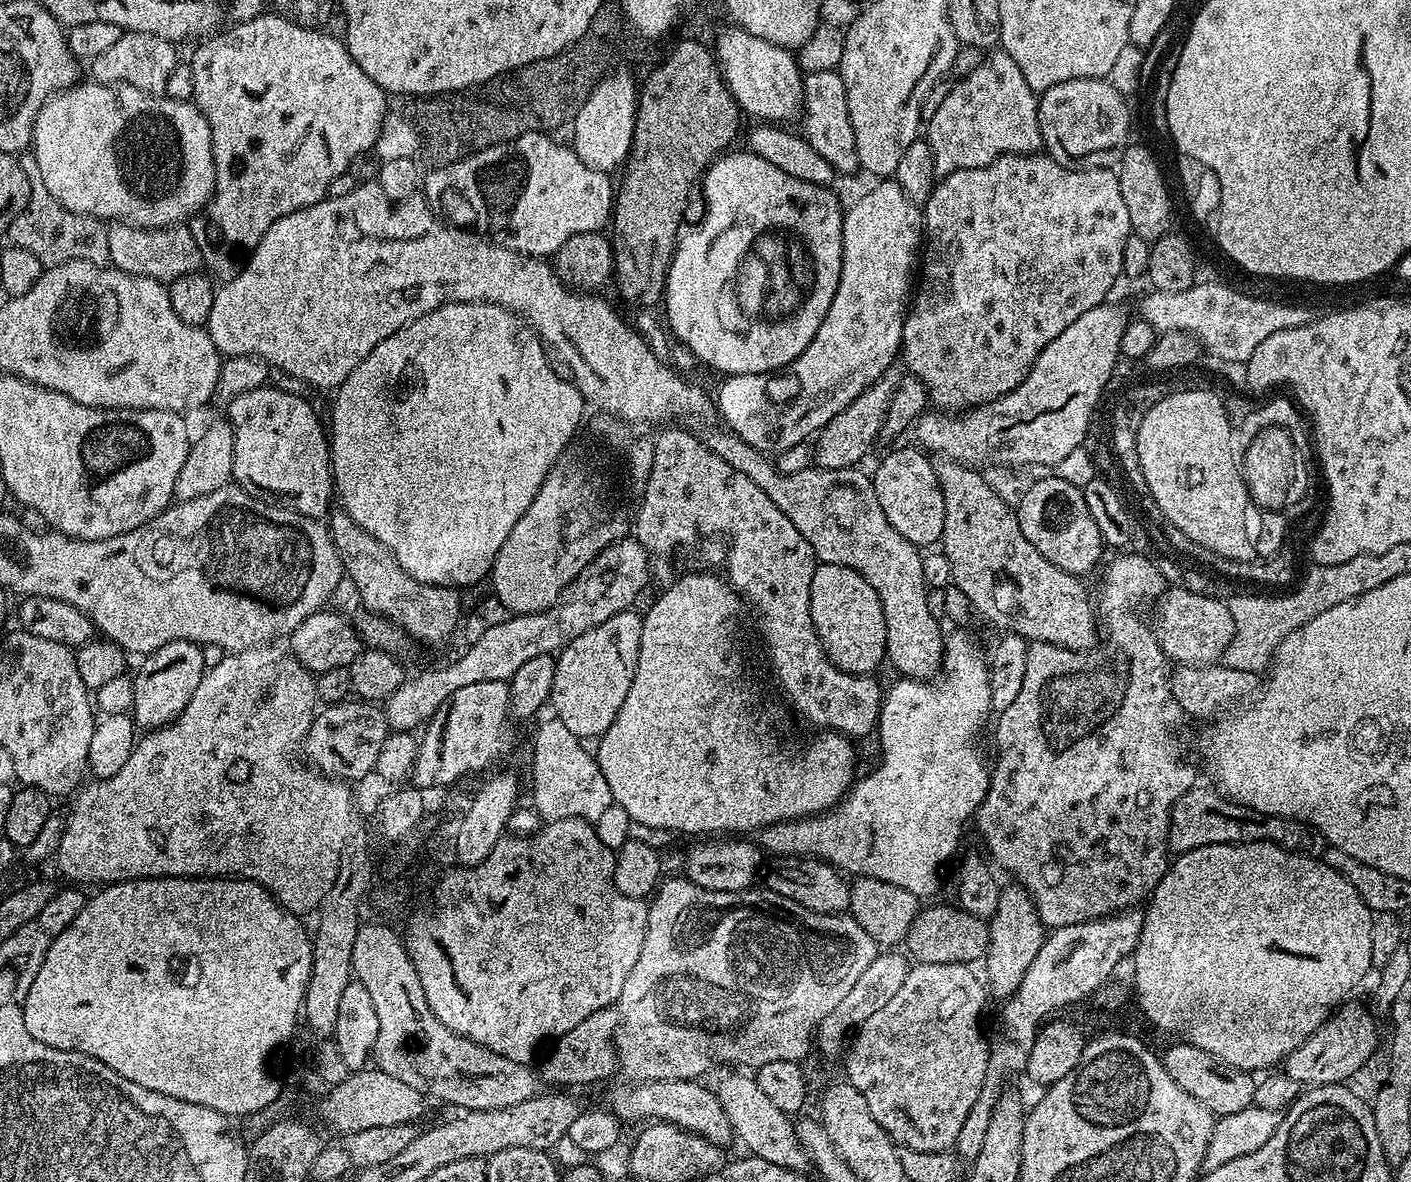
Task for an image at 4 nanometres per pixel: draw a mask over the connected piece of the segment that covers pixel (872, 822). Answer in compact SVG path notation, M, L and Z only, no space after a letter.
M947 633L942 668L944 680L929 682L900 678L889 692L887 689L883 693L878 733L884 761L869 776L861 775L844 793L844 799L827 812L798 820L783 820L759 829L758 844L765 853L773 852L776 858L810 856L824 860L849 877L878 878L902 886L902 890L910 890L910 894L917 898L935 894L940 884L940 867L955 854L964 823L975 817L988 793L990 768L984 765L976 749L976 735L984 719L993 711L989 661L986 652L980 649L979 642L970 633Z

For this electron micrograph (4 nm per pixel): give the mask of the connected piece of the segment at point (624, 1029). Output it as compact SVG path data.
M681 878L681 880L668 880L668 881L667 881L667 880L668 880L668 879L665 879L665 880L664 880L664 881L663 881L663 883L661 883L661 884L660 884L660 885L659 885L659 887L657 887L657 889L656 889L656 891L655 891L655 893L654 893L654 895L653 895L653 896L652 896L652 897L651 897L651 900L650 900L650 903L649 903L649 904L648 904L648 921L647 921L647 922L646 922L646 938L645 938L645 939L644 939L644 941L643 941L643 942L642 942L642 954L638 954L638 962L634 962L634 970L630 970L630 974L626 974L626 983L624 983L624 984L623 984L623 986L622 986L622 994L621 994L621 995L620 995L620 998L619 998L619 1001L618 1001L618 1007L619 1007L619 1010L620 1010L620 1022L621 1022L621 1025L620 1025L620 1027L619 1027L619 1029L618 1029L618 1031L617 1031L617 1034L616 1034L616 1059L617 1059L617 1061L618 1061L618 1072L619 1072L619 1075L620 1075L620 1076L621 1076L621 1077L622 1077L622 1076L623 1076L623 1075L624 1075L624 1076L625 1076L625 1078L626 1078L626 1079L628 1079L628 1080L625 1080L625 1081L628 1081L628 1082L635 1082L635 1083L638 1083L638 1084L645 1084L645 1083L646 1083L646 1082L650 1082L650 1081L651 1081L651 1080L694 1080L694 1079L697 1079L697 1078L704 1078L704 1075L706 1075L706 1074L707 1074L707 1072L708 1072L708 1071L710 1071L710 1070L711 1070L711 1068L712 1068L712 1067L714 1067L714 1066L715 1066L715 1064L716 1064L716 1060L717 1060L717 1062L718 1062L718 1063L720 1063L720 1064L741 1064L741 1066L742 1066L742 1067L744 1067L744 1068L741 1068L741 1069L744 1069L744 1070L755 1070L755 1069L758 1069L758 1068L761 1068L761 1067L762 1067L762 1066L766 1066L766 1062L800 1062L800 1061L803 1061L803 1059L802 1059L802 1058L803 1058L803 1056L804 1056L804 1055L806 1055L806 1054L807 1054L807 1052L808 1052L808 1051L809 1051L809 1052L810 1052L810 1053L811 1053L811 1052L812 1052L812 1051L813 1051L813 1048L814 1048L814 1037L815 1037L815 1034L816 1034L816 1028L817 1028L817 1026L818 1026L818 1025L819 1025L819 1024L820 1024L820 1023L821 1023L821 1022L822 1022L822 1018L826 1018L826 1014L830 1014L830 1010L834 1010L834 1006L838 1006L838 1002L842 1002L842 998L846 998L846 994L850 994L850 990L851 990L851 988L853 988L853 987L854 987L854 982L858 982L858 978L862 978L862 970L866 970L866 966L870 966L870 962L874 962L874 958L875 958L875 957L876 957L876 956L877 956L877 955L878 955L878 945L877 945L877 943L876 943L876 940L875 940L875 939L874 939L874 938L870 938L870 934L866 934L866 930L862 930L862 926L861 926L861 925L860 925L860 924L859 924L859 923L858 923L858 922L857 922L857 920L855 920L855 919L854 919L854 918L853 918L853 916L851 916L851 914L822 914L822 913L821 913L821 912L815 912L815 911L814 911L814 910L806 910L806 906L798 906L798 902L794 902L794 901L793 901L793 900L791 900L791 899L790 899L790 898L786 898L786 897L785 897L785 896L783 896L783 895L782 895L782 894L778 894L778 893L777 893L777 892L773 892L773 891L771 891L771 890L763 890L763 891L764 891L764 892L759 892L759 890L758 890L758 889L759 889L759 887L756 887L756 886L753 886L753 887L751 887L751 888L749 888L749 889L748 889L748 891L746 891L746 892L715 892L715 891L714 891L714 890L706 890L706 889L705 889L705 888L703 888L703 887L702 887L702 886L698 886L698 885L697 885L697 884L695 884L695 882L693 882L693 880L689 880L689 879L687 879L687 878Z

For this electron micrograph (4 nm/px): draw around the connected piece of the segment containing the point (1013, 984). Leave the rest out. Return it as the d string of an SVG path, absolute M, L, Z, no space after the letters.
M1019 886L1005 887L998 898L998 910L987 921L989 928L989 946L982 965L988 971L986 988L999 998L1012 996L1018 990L1026 970L1030 970L1030 962L1034 962L1034 954L1042 946L1046 929L1040 923L1040 915L1036 904L1029 896L1028 890Z

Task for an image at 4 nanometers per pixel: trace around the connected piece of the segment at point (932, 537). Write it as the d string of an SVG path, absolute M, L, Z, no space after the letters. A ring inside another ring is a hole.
M893 447L888 450L893 452L881 458L876 472L871 473L874 494L878 494L878 506L882 506L882 514L890 518L890 526L894 526L902 538L917 546L935 545L946 522L946 502L942 498L942 486L938 486L931 459L919 447L911 447Z

